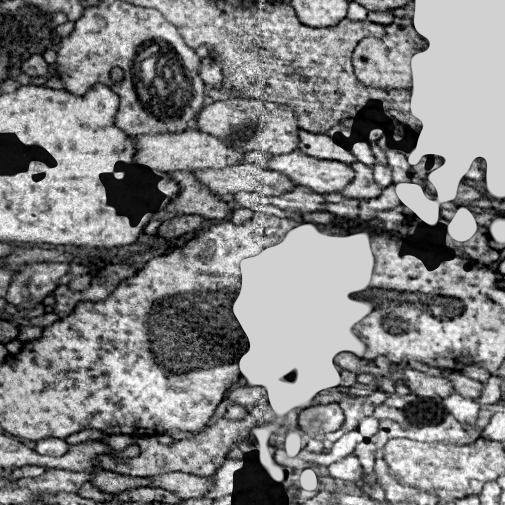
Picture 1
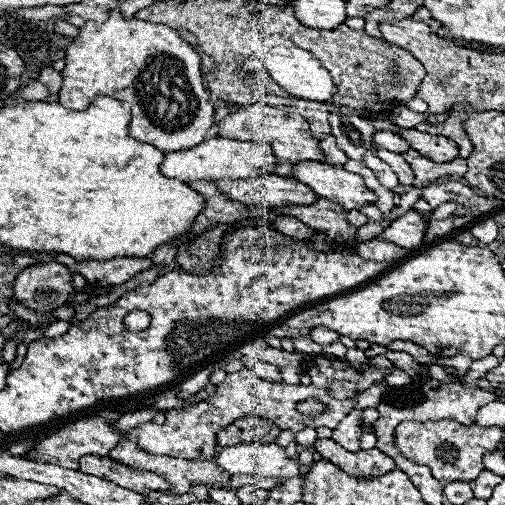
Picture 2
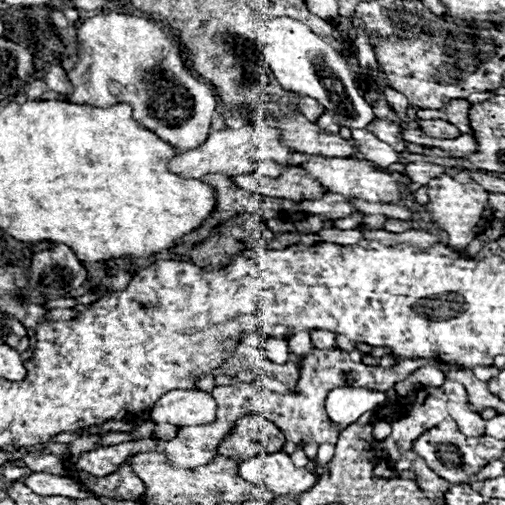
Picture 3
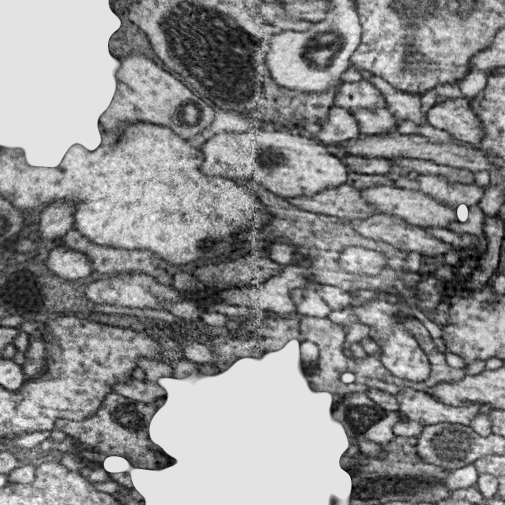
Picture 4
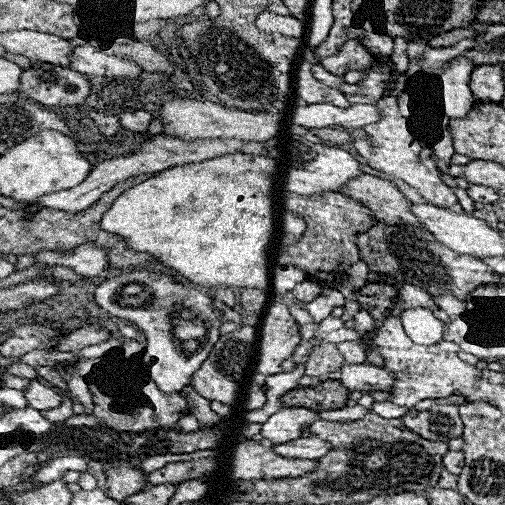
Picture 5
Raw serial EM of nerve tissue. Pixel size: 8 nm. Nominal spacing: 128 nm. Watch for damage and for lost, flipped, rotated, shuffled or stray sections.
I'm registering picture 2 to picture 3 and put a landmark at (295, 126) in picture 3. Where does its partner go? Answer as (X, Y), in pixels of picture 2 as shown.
(300, 137)

